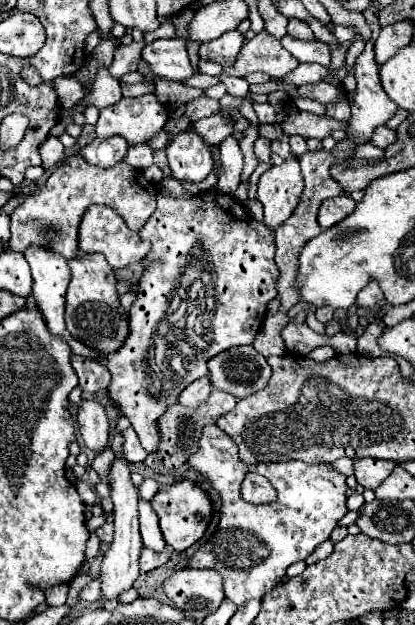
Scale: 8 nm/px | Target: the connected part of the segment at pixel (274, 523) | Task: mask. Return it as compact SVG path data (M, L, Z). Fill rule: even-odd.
M207 425L201 429L201 441L199 449L191 455L189 467L197 473L201 473L211 489L221 499L221 515L215 535L201 545L195 555L189 559L189 567L197 569L215 569L223 577L223 589L225 599L235 603L237 607L245 605L249 599L261 599L265 593L269 593L281 579L285 577L285 569L295 561L305 561L319 543L327 541L331 537L331 531L337 527L339 519L347 513L345 507L345 475L335 473L327 465L309 465L303 461L287 461L287 463L257 463L257 465L243 465L237 455L237 445L231 437L227 437L217 425ZM247 471L255 471L273 485L277 491L277 497L273 503L247 503L241 497L241 483L247 475Z

